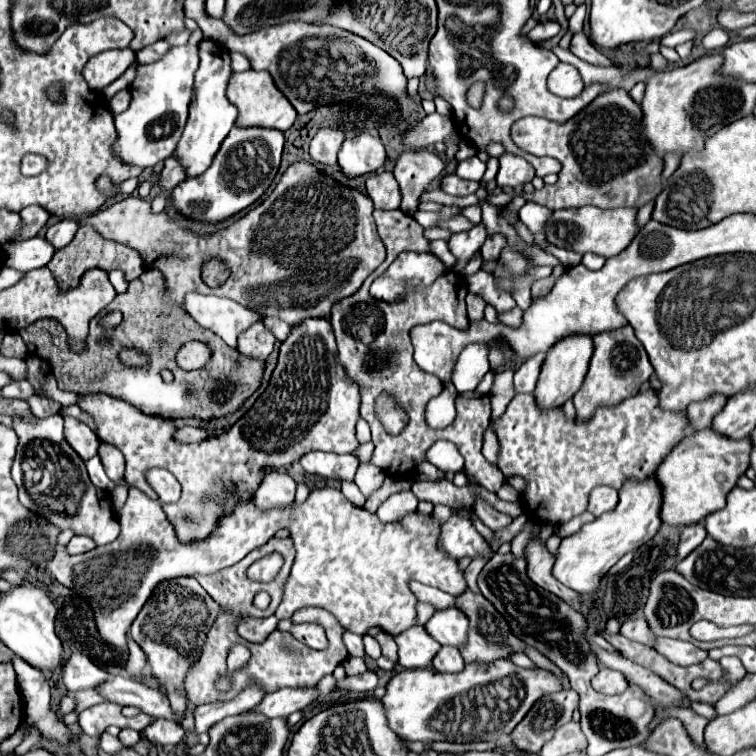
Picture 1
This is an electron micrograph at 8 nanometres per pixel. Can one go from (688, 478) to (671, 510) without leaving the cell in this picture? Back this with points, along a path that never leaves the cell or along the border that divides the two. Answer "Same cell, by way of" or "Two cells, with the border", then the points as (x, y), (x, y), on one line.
Same cell, by way of (683, 496)

